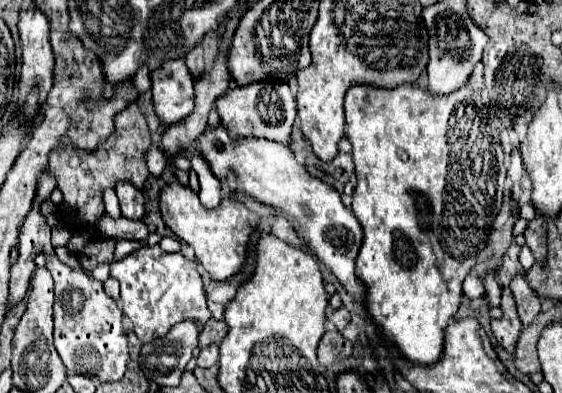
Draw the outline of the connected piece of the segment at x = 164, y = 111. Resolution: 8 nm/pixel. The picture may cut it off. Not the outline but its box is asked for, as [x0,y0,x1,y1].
[151,60,195,128]

